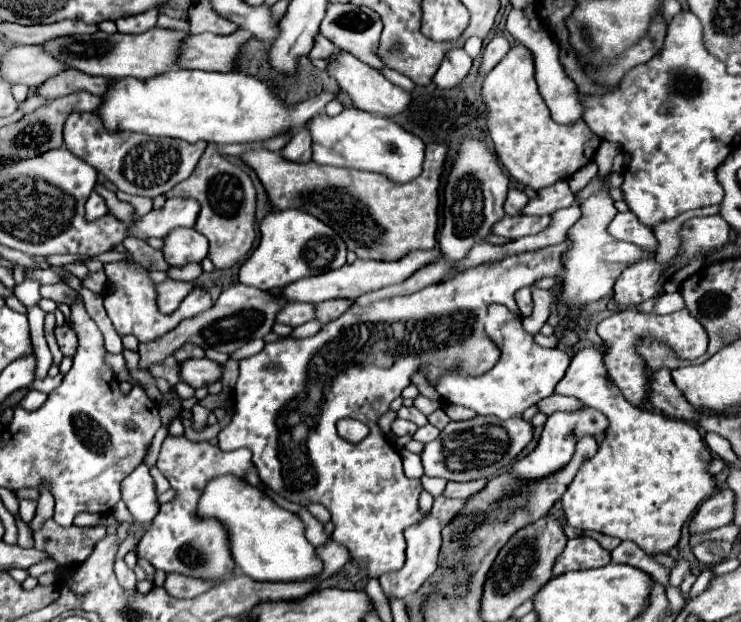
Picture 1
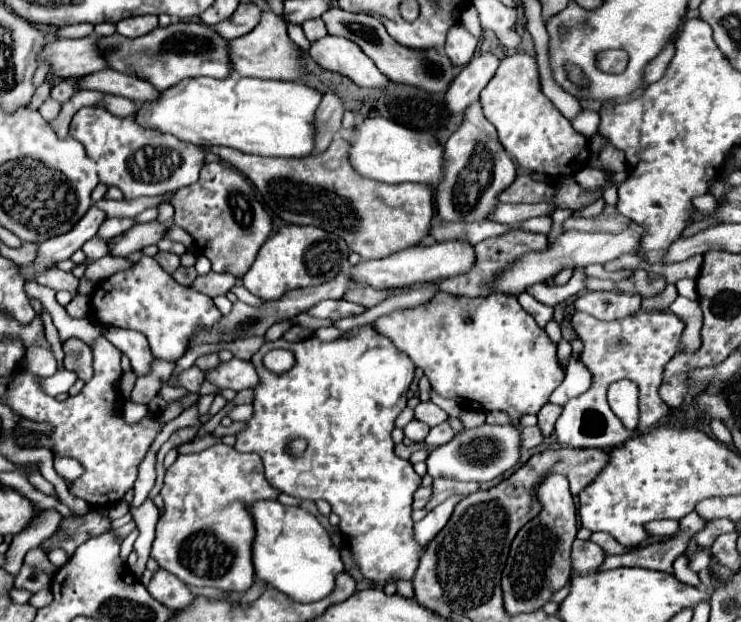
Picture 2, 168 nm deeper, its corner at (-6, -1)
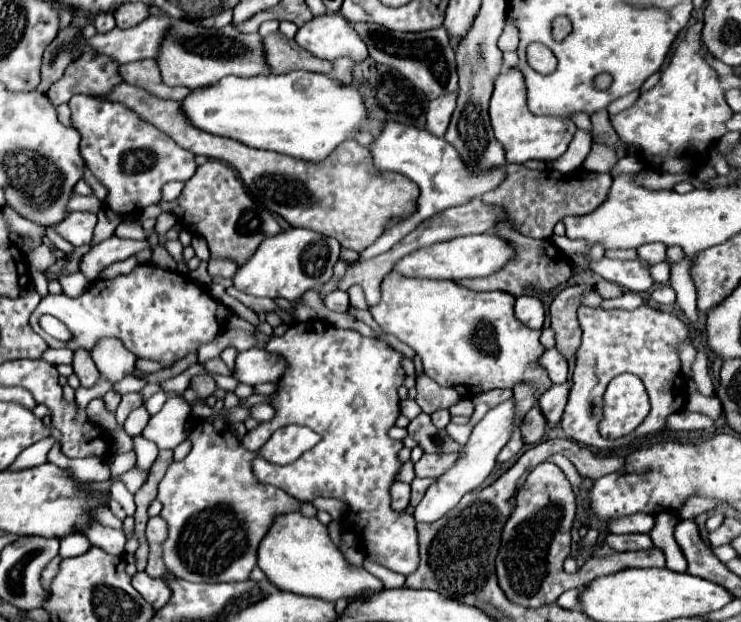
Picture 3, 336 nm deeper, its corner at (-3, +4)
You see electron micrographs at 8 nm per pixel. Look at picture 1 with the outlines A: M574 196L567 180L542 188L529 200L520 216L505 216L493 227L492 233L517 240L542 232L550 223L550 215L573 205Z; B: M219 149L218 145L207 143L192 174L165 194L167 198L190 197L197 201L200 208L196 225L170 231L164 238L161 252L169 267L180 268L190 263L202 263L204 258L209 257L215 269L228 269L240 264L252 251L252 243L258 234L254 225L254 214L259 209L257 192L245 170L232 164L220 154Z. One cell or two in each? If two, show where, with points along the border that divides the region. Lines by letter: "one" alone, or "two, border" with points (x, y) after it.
A: two, border (522, 214), (536, 215), (549, 215)
B: two, border (193, 226), (206, 238), (208, 242), (208, 256)

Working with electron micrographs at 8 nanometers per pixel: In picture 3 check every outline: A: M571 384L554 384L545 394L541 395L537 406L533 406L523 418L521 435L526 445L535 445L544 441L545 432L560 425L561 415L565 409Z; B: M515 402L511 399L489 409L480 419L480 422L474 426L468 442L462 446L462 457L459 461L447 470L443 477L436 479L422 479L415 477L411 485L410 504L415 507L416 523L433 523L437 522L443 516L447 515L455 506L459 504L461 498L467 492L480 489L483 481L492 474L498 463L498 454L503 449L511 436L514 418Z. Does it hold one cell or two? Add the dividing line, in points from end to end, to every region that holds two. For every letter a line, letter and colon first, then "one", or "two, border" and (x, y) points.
A: two, border (538, 404), (546, 419), (548, 428)
B: two, border (436, 479), (424, 492), (416, 507)

